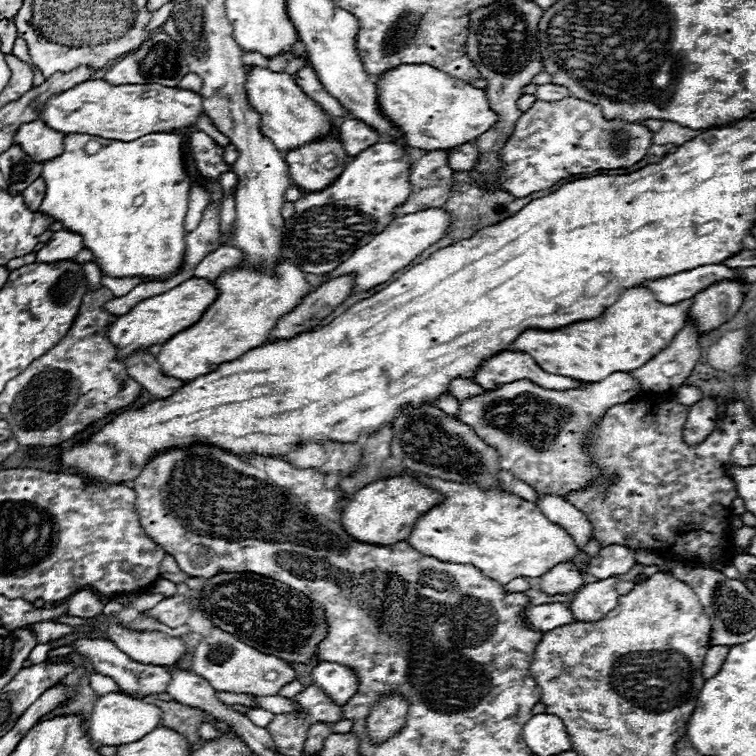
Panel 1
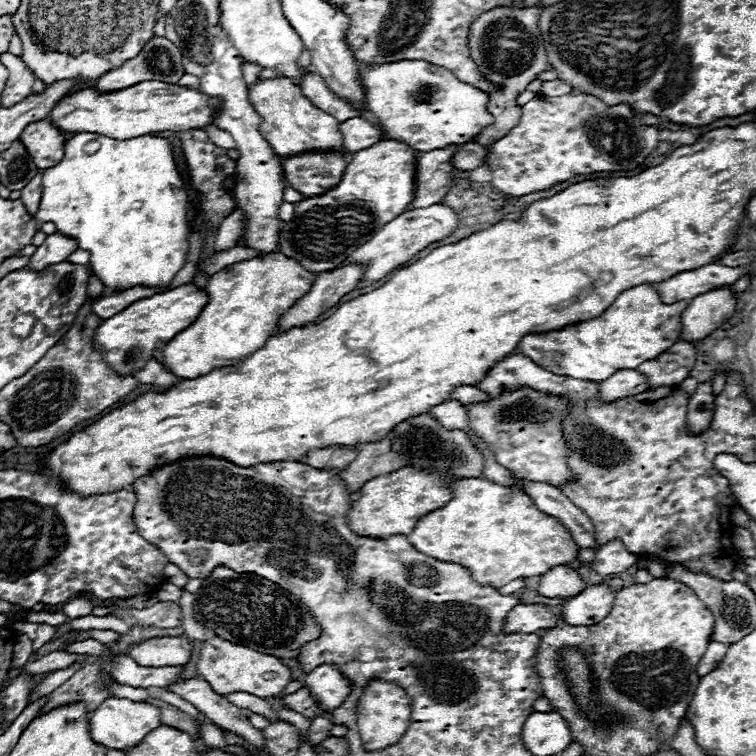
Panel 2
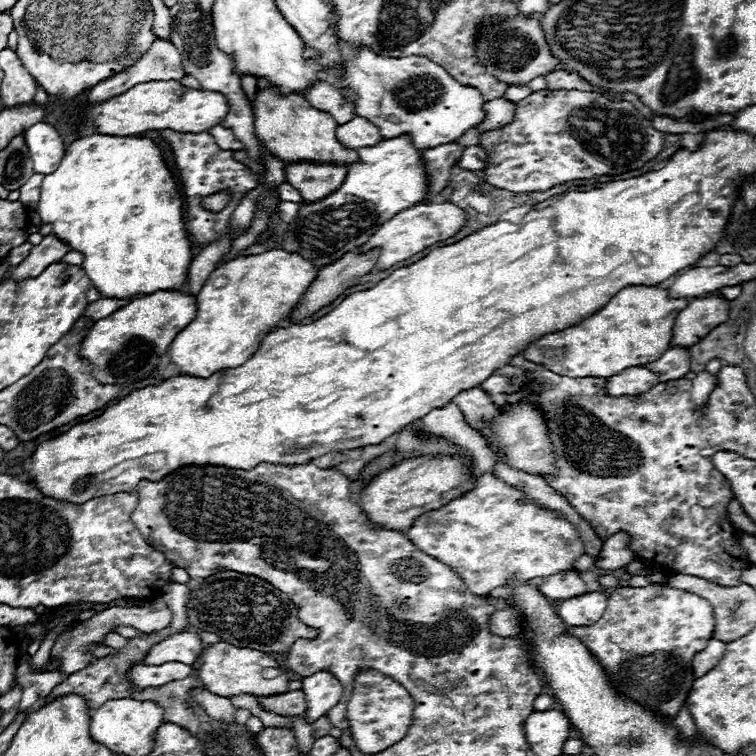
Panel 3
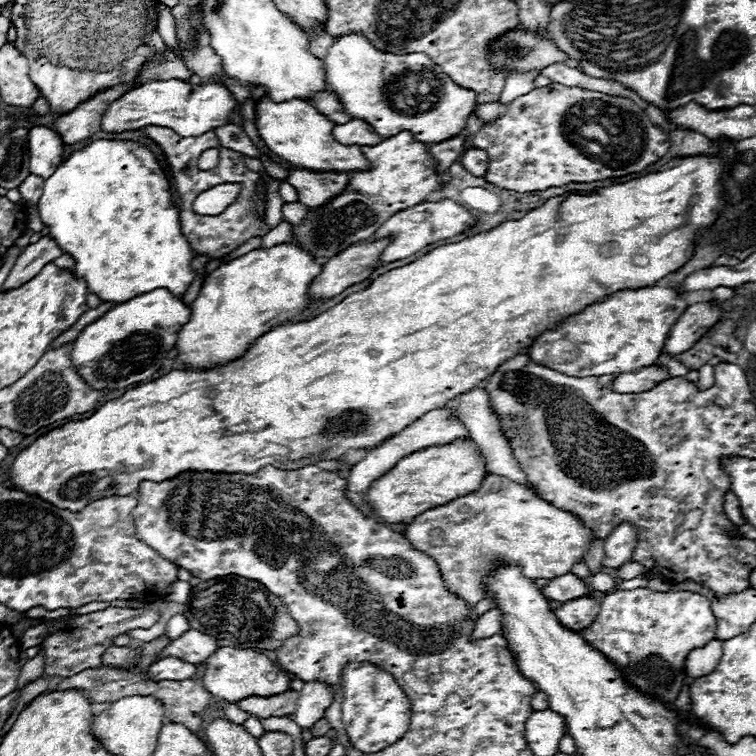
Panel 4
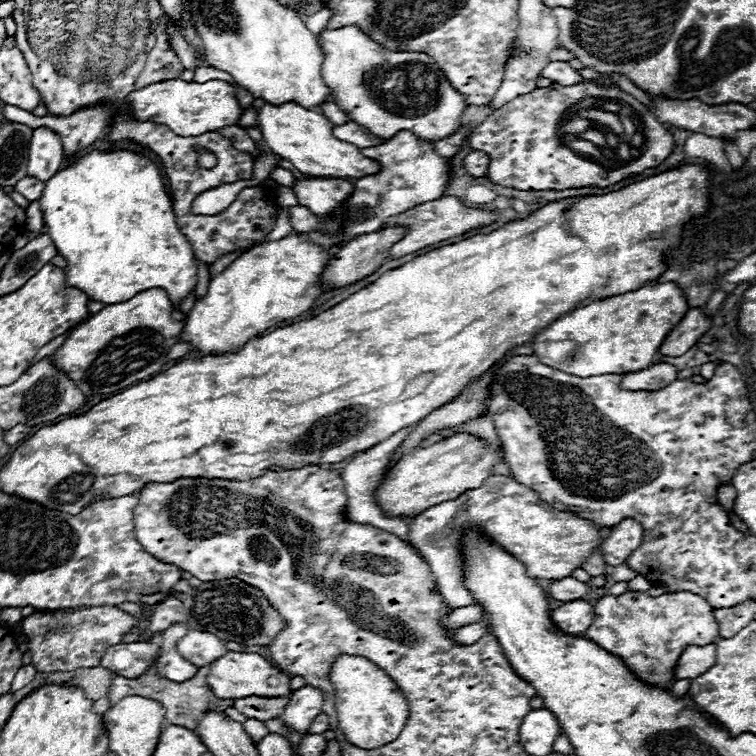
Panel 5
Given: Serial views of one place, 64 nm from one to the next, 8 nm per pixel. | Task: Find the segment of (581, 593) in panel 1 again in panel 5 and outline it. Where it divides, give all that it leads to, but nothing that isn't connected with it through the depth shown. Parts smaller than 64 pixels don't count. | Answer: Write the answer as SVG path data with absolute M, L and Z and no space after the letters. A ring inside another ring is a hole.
M572 600L572 602L566 602L566 604L558 606L556 610L552 610L550 616L558 630L562 630L564 634L570 634L570 636L578 636L578 634L586 632L586 628L592 624L594 606L590 606L584 600Z

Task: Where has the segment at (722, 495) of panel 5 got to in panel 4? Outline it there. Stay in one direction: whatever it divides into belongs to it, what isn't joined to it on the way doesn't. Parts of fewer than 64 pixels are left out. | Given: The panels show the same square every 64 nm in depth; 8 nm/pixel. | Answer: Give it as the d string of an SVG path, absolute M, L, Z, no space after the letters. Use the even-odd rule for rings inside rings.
M732 490L724 494L724 512L726 512L726 516L728 516L734 524L744 524L744 522L746 522L746 520L742 518L742 514L740 514L740 504L738 504L738 498L736 498L736 494L734 494Z

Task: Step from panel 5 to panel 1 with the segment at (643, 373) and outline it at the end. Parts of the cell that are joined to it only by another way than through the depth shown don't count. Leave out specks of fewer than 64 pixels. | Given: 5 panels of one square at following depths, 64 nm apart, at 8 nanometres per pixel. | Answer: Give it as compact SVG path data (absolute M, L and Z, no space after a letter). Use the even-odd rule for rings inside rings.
M614 372L602 382L590 382L584 388L566 392L546 390L522 380L500 384L482 396L464 400L460 404L460 418L488 446L496 448L502 470L510 470L518 480L530 484L538 492L546 490L566 496L568 492L586 486L598 474L588 466L590 458L580 450L584 428L598 422L610 406L628 402L638 392L642 392L642 384L632 378L630 372Z

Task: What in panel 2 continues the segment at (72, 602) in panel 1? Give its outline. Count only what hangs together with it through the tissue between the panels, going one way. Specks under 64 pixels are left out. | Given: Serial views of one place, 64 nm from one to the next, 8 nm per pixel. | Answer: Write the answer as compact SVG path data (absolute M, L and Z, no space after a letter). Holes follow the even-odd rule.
M80 596L80 598L74 598L74 600L66 602L66 604L62 606L62 612L64 612L64 616L66 616L68 620L76 620L76 618L88 616L88 614L92 612L92 608L94 608L92 600L86 598L86 596Z

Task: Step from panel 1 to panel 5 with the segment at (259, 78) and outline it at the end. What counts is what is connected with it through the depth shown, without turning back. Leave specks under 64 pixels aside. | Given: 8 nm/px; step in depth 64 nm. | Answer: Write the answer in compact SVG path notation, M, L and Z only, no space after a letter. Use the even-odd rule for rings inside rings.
M288 102L284 106L264 104L258 114L258 126L270 150L280 158L290 160L294 168L298 168L306 176L360 178L380 172L380 164L376 160L368 160L356 146L340 142L332 136L332 122L326 116L314 110L306 110L294 102Z

